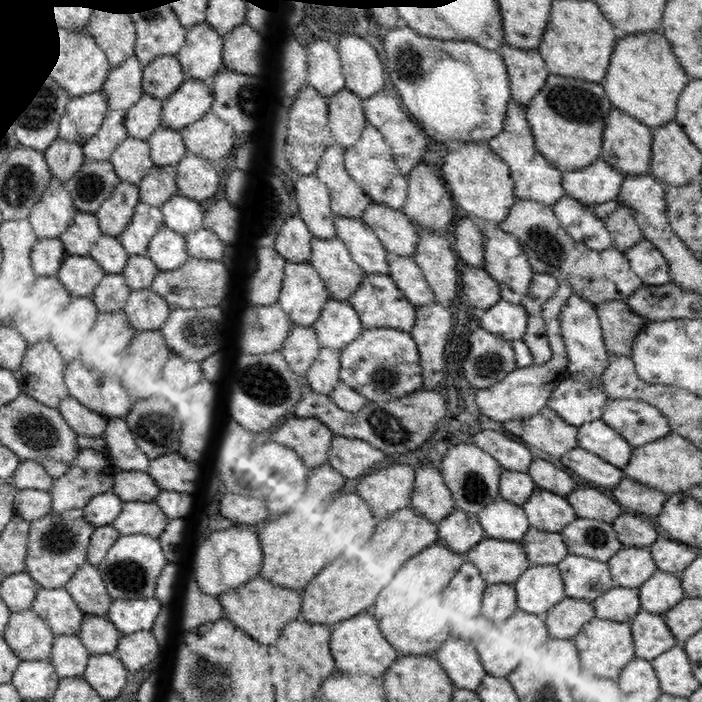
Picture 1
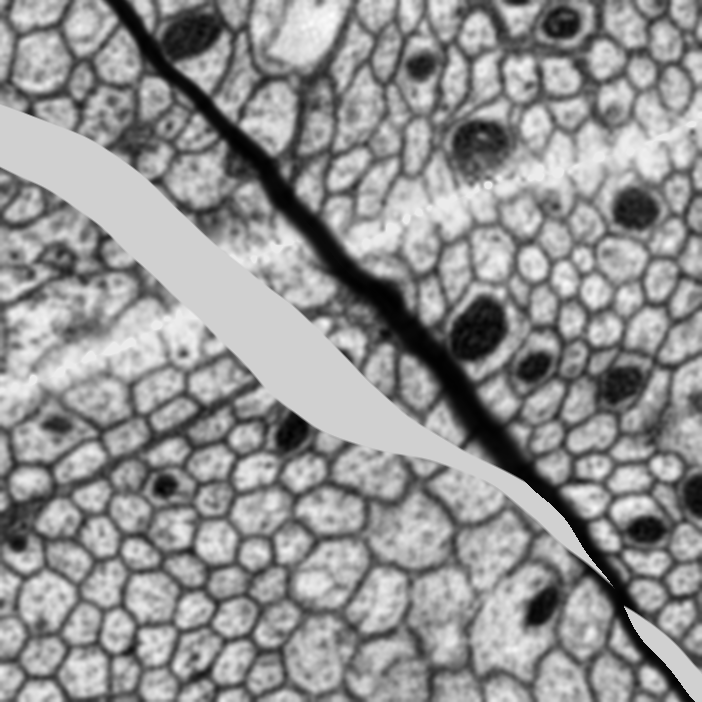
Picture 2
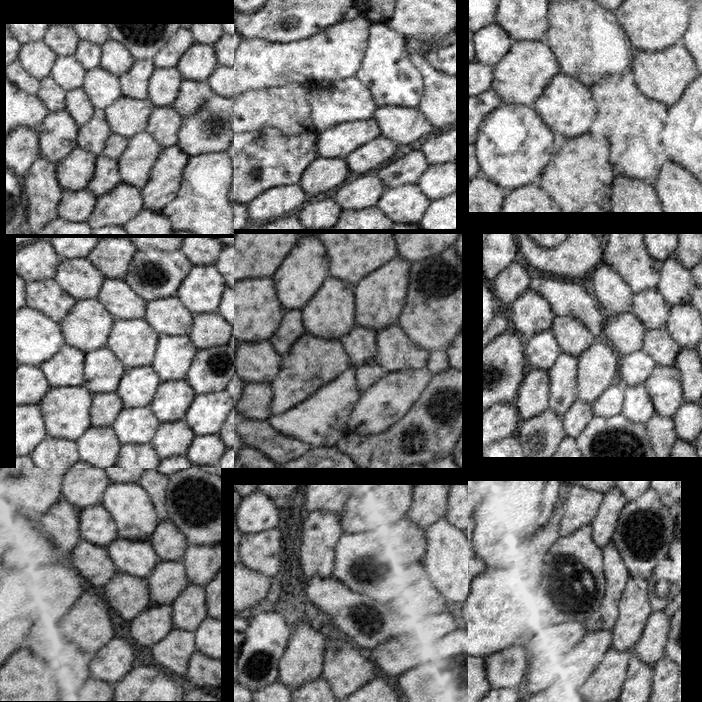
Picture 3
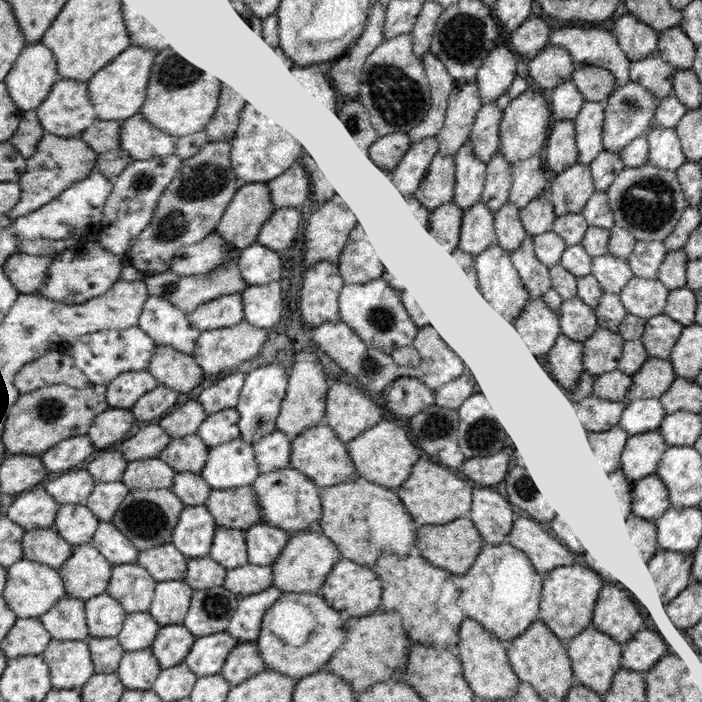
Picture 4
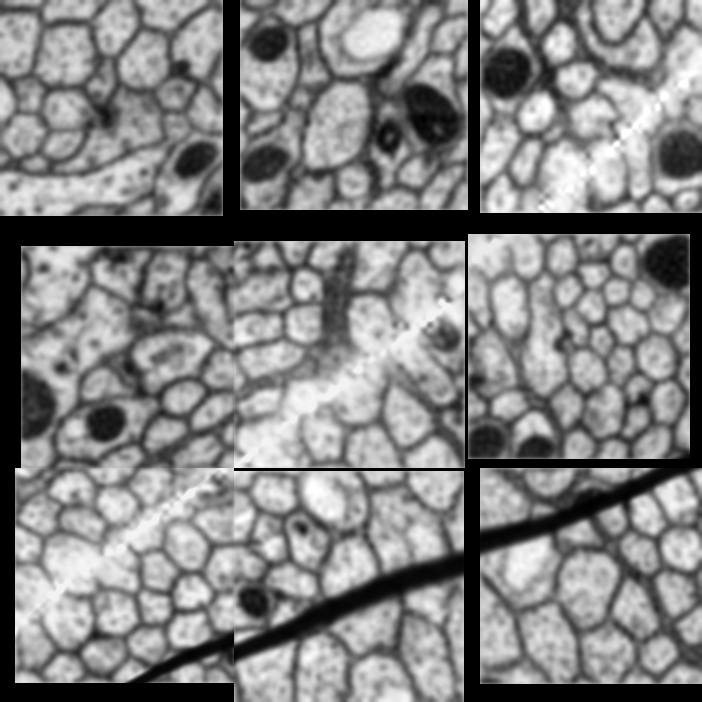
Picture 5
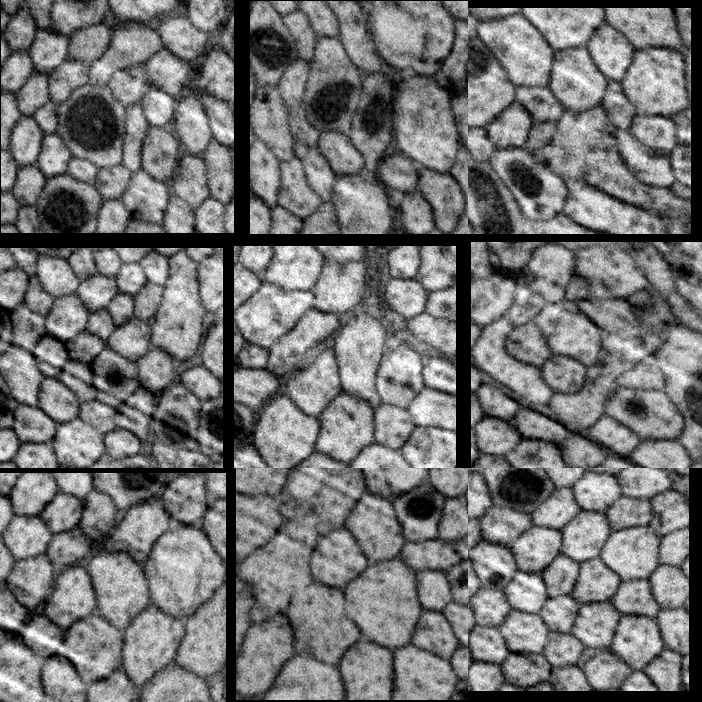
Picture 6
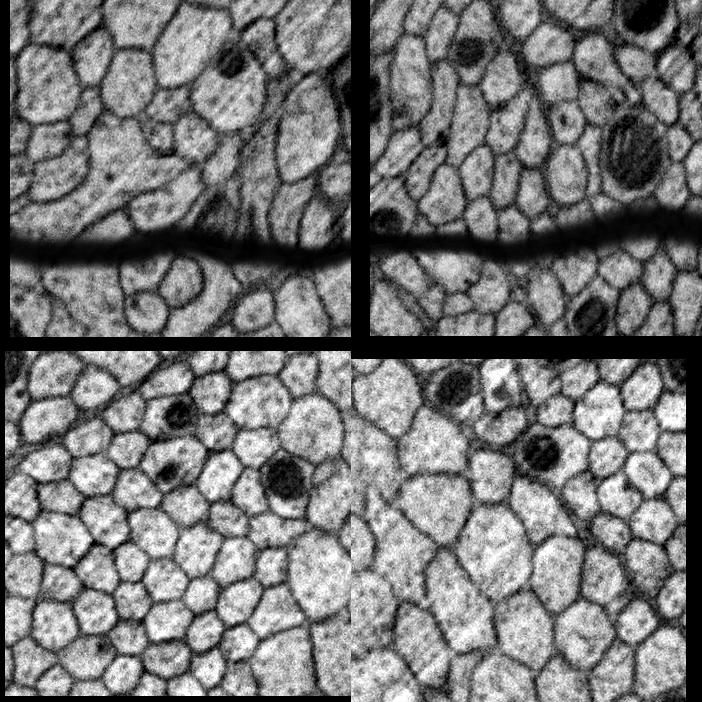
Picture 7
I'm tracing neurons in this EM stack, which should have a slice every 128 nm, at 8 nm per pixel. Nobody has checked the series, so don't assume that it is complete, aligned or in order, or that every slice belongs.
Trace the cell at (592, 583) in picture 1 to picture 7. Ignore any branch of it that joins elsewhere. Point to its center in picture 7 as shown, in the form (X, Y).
(181, 462)

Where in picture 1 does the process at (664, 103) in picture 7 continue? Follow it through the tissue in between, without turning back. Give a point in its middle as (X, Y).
(199, 181)

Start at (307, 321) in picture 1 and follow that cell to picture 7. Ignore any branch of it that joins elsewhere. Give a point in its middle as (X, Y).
(478, 172)

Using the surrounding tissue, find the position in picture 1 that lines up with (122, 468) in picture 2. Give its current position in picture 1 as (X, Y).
(641, 521)

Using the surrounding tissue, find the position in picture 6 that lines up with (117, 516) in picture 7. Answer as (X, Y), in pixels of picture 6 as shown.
(574, 527)

